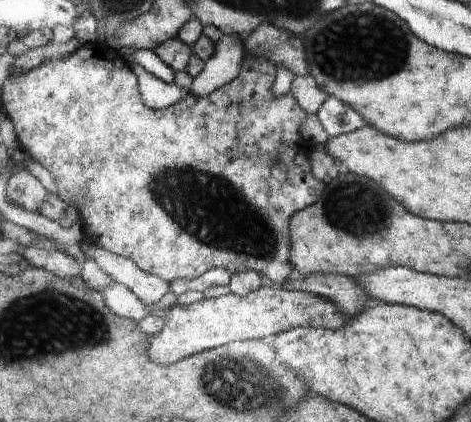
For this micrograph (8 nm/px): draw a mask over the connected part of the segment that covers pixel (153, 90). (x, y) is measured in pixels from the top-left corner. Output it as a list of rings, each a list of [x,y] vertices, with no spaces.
[[[129,64],[129,67],[136,73],[145,107],[164,110],[179,103],[189,93],[180,85],[165,83],[162,79],[151,75],[139,64]]]

